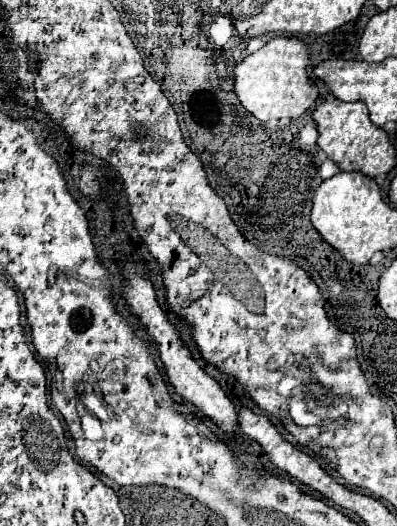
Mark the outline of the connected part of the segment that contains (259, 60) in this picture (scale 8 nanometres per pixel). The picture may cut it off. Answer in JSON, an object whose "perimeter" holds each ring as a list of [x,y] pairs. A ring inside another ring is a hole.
{"perimeter":[[[276,36],[236,66],[234,92],[242,106],[260,122],[272,118],[298,118],[320,98],[318,86],[308,76],[308,64],[310,52],[302,40],[294,36]]]}

